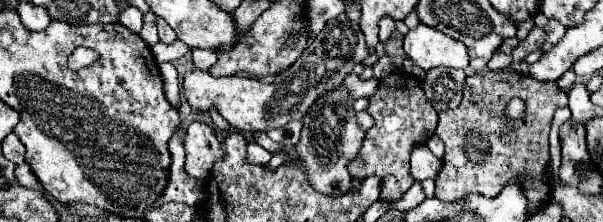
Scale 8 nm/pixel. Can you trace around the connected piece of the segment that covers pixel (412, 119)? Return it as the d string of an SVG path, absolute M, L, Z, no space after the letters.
M390 72L384 76L378 84L378 90L374 96L368 98L366 112L374 118L374 126L366 132L366 140L358 152L358 156L348 164L348 172L352 178L360 180L366 176L378 176L382 180L382 202L396 202L404 196L404 192L414 184L414 178L410 174L410 152L417 144L426 144L436 130L438 114L430 100L426 100L426 92L422 92L422 84L418 78L406 74L406 72Z

